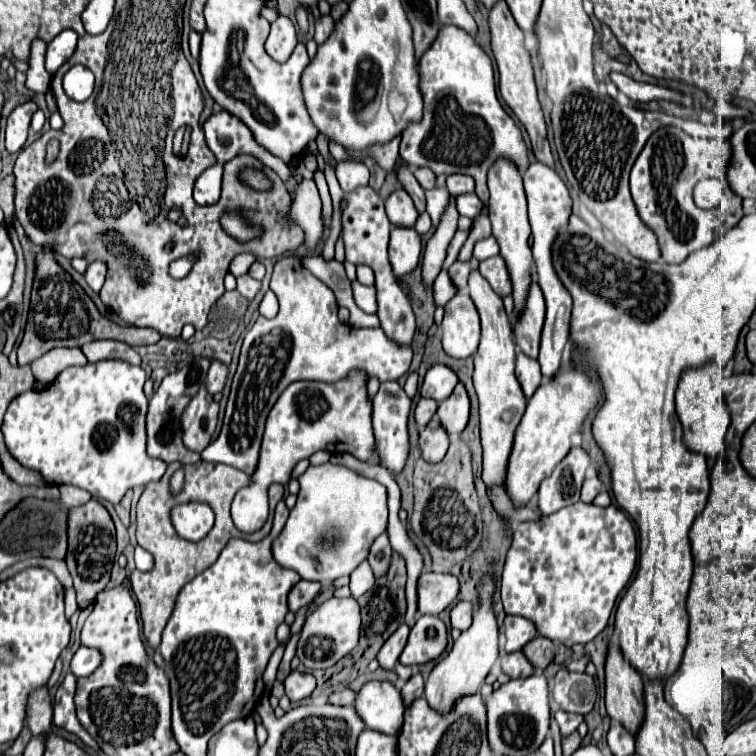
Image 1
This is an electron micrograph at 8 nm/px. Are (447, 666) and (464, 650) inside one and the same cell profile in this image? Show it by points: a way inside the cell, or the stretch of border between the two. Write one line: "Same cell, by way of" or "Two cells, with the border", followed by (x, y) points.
Same cell, by way of (454, 656)

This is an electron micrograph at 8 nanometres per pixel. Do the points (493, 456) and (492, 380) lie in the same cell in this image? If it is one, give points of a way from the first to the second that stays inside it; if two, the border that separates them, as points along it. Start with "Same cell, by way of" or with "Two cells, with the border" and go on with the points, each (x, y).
Same cell, by way of (489, 418)

